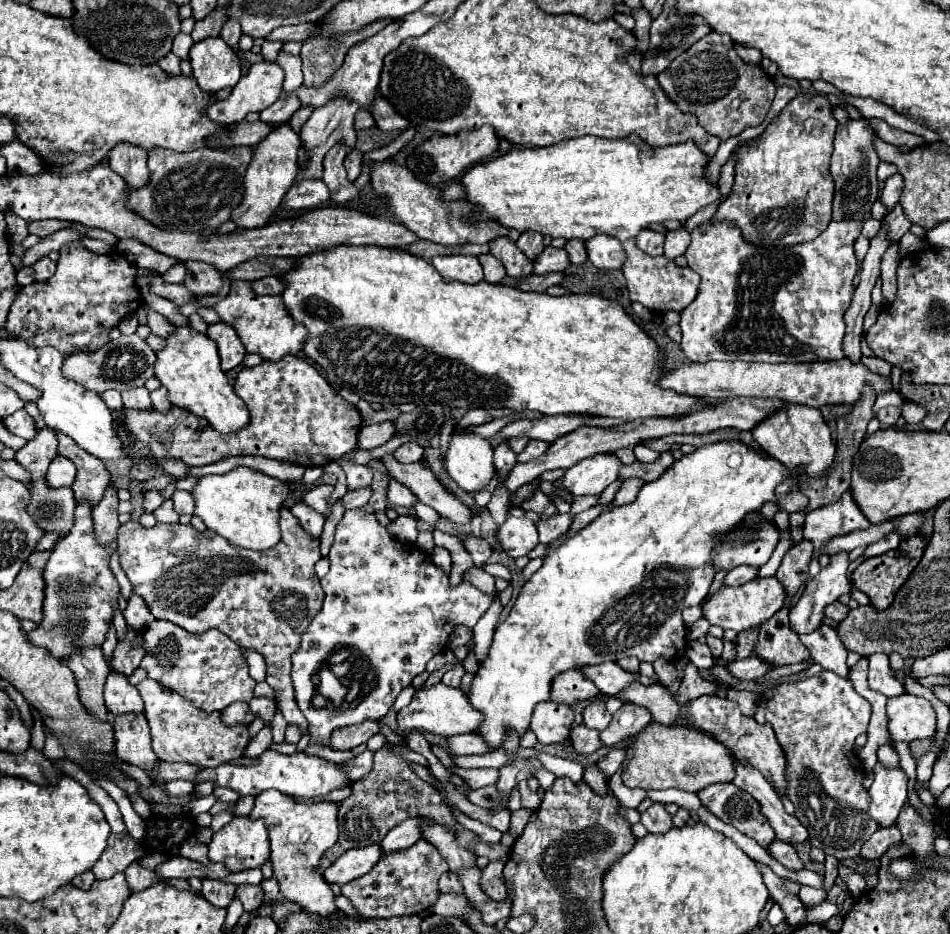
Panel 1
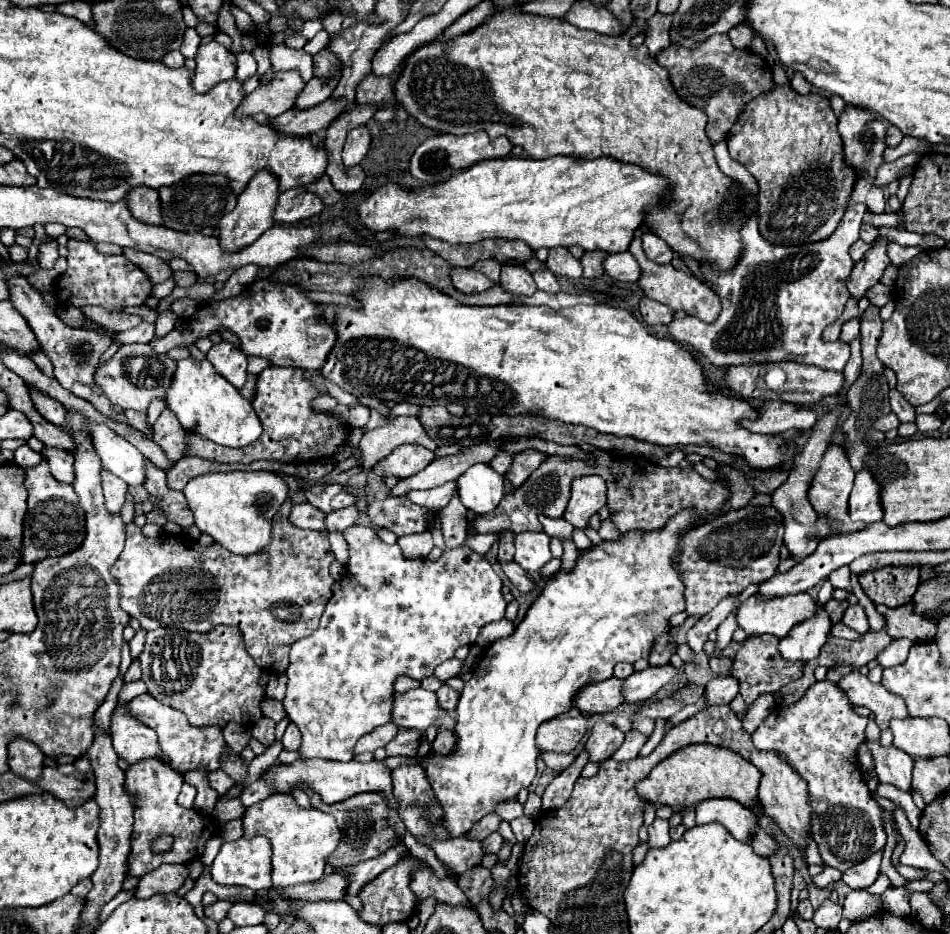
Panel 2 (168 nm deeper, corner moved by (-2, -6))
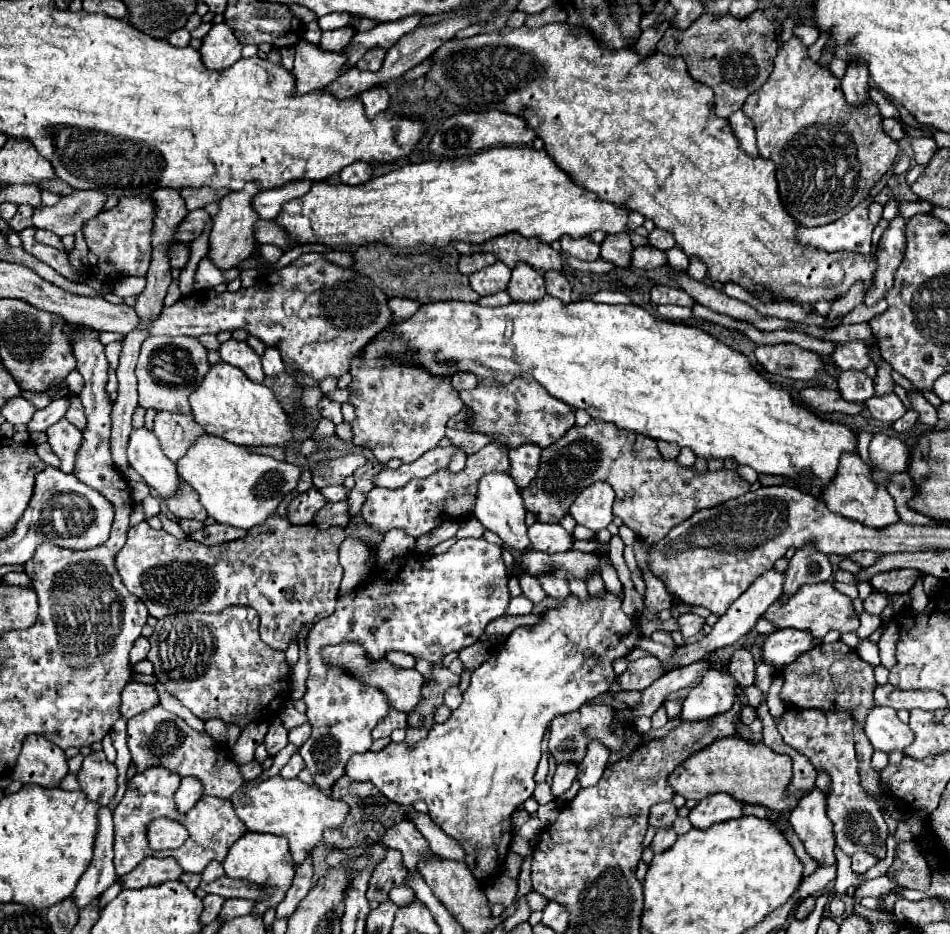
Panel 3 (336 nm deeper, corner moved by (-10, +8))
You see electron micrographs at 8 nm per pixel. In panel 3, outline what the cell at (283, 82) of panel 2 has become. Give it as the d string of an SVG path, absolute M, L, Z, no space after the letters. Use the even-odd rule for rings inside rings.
M301 40L295 46L295 80L297 94L307 94L329 86L335 78L345 74L347 56L337 52L325 52L317 44Z

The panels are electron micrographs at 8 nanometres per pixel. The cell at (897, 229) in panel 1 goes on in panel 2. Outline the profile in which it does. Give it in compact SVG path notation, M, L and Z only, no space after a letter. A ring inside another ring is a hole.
M879 236L871 248L865 252L865 256L855 264L853 268L853 276L851 276L851 284L849 284L849 292L855 298L863 298L867 288L871 288L873 284L879 282L883 270L891 264L889 256L887 256L887 246L891 244L889 238Z

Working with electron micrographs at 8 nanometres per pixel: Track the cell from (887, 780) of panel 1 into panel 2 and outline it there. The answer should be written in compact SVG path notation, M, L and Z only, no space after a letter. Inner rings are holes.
M879 742L869 744L873 760L875 760L875 772L881 784L893 784L903 792L911 790L911 770L913 760L909 754L903 754L899 748L889 746L883 748Z

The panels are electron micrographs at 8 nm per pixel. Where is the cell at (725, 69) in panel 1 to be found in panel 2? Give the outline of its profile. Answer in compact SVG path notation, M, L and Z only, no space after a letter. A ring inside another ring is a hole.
M727 34L709 36L695 50L669 46L657 56L657 62L669 72L677 96L709 116L707 136L713 144L727 140L729 130L733 128L751 98L767 94L775 86L771 66L753 52L733 48Z

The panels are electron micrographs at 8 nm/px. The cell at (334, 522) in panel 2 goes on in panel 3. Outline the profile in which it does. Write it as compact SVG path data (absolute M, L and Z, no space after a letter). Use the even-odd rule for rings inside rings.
M341 500L341 502L335 502L335 504L325 504L313 518L313 526L317 530L327 530L331 526L347 526L347 522L351 520L349 516L349 510L347 510L347 502Z

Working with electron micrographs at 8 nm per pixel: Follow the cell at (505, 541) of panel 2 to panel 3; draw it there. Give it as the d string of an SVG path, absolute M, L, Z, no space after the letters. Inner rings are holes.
M521 578L519 584L523 588L523 596L527 596L533 604L537 604L537 602L541 602L545 598L545 590L541 588L537 578Z

